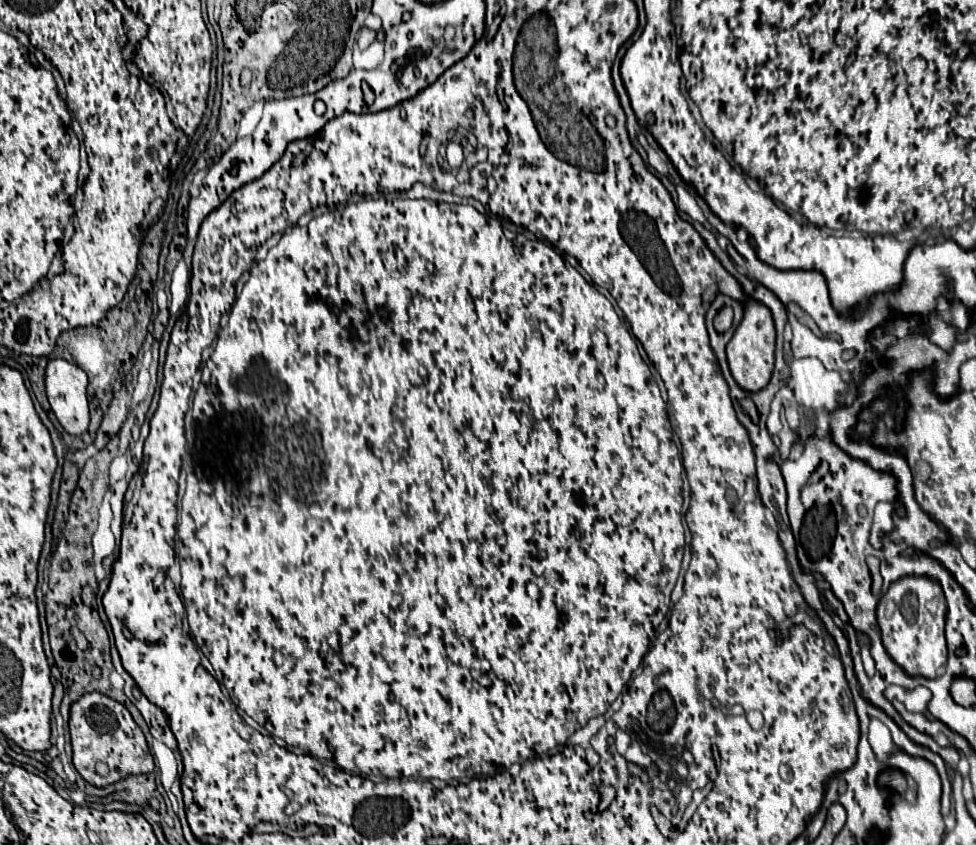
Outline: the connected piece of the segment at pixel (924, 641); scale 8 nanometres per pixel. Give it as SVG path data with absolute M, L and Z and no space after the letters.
M903 576L895 580L877 606L877 620L883 636L883 646L889 656L909 674L935 678L937 670L947 662L945 644L945 614L947 602L943 588L929 576Z

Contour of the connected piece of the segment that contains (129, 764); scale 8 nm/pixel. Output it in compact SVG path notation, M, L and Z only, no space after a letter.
M87 692L71 704L69 734L73 746L73 764L77 772L93 786L103 788L131 774L153 772L153 756L141 728L121 702L101 692Z

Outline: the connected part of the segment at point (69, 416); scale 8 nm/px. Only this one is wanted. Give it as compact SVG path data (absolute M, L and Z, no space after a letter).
M51 360L47 364L47 398L59 420L71 436L81 436L89 426L87 406L87 374L67 360Z

